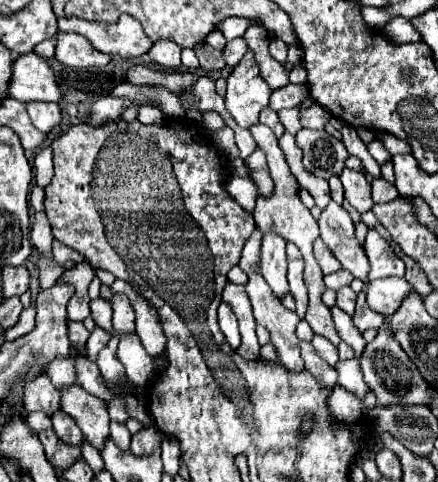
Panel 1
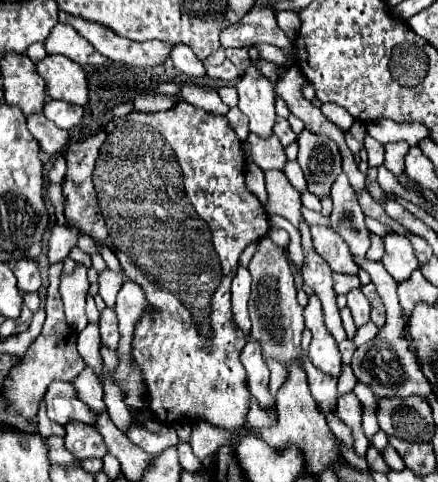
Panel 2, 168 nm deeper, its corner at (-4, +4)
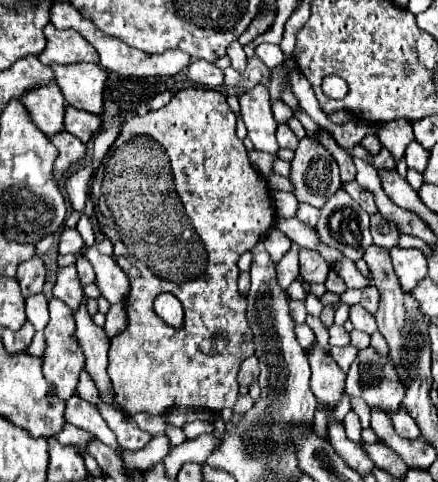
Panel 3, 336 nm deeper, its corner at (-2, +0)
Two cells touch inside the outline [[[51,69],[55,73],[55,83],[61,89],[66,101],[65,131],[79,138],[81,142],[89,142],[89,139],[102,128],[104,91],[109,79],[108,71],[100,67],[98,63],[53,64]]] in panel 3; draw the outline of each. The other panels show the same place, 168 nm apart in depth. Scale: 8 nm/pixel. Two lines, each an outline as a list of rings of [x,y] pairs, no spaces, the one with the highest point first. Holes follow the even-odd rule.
[[[98,63],[53,64],[55,83],[61,89],[66,105],[102,115],[108,71]]]
[[[66,105],[64,128],[81,142],[87,143],[102,128],[102,115]]]

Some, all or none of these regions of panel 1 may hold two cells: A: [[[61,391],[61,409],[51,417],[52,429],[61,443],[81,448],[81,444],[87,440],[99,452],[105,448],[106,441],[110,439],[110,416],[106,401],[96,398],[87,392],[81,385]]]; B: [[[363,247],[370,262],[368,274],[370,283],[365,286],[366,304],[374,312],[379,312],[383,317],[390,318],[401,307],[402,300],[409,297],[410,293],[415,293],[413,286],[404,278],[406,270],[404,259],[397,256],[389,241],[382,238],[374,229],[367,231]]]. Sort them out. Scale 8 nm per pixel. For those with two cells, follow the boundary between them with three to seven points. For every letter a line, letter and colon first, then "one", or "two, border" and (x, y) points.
A: two, border (62, 411), (72, 418), (86, 439)
B: two, border (403, 277), (388, 276), (370, 281)

